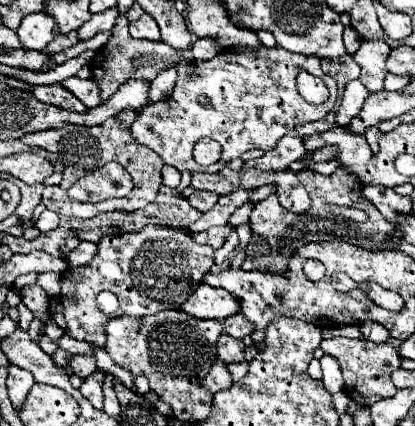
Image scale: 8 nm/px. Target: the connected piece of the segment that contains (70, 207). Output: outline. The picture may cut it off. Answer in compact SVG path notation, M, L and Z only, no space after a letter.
M107 119L105 123L101 125L95 125L95 127L87 127L87 125L71 125L67 123L65 127L61 129L49 129L49 131L37 131L37 133L29 133L21 139L23 143L29 143L29 145L35 145L35 147L41 147L49 153L55 153L61 163L65 165L65 171L63 171L63 181L59 183L61 189L69 189L77 177L83 177L87 175L89 171L97 169L97 167L103 167L105 163L109 161L117 161L119 165L123 165L129 175L133 177L133 183L135 183L135 189L137 191L131 191L127 197L123 199L115 199L115 201L103 201L103 203L97 203L97 205L83 205L79 201L73 201L71 197L67 197L67 191L51 191L53 187L47 187L43 191L43 203L47 209L55 211L57 215L67 215L67 217L79 217L79 219L89 219L97 213L103 213L103 211L117 211L117 209L123 209L123 211L135 211L135 209L143 209L147 203L151 203L155 199L155 195L159 193L159 187L163 185L161 181L161 167L163 167L163 159L149 147L145 145L139 145L127 127L121 127L121 123L117 123L117 119Z

